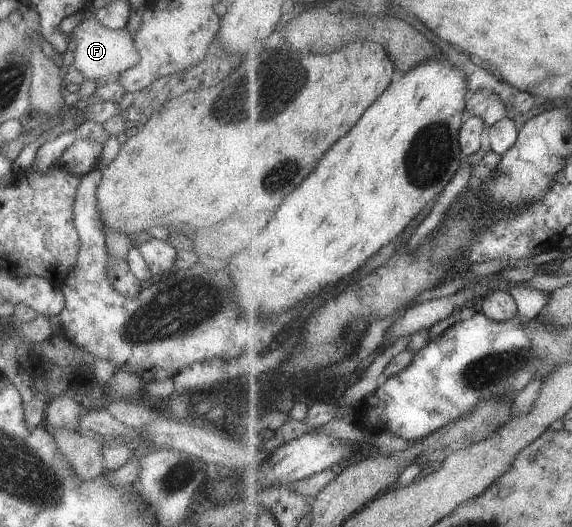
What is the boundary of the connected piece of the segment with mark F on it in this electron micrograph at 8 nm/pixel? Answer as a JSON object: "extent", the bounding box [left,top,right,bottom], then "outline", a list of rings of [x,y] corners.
{"extent":[70,16,139,86],"outline":[[[91,16],[91,18],[83,18],[70,34],[73,34],[73,42],[75,42],[72,65],[83,75],[85,81],[96,82],[96,86],[101,86],[99,83],[101,79],[110,75],[119,76],[121,72],[137,66],[139,62],[137,50],[133,48],[133,36],[129,34],[127,28],[106,29],[94,16]]]}

